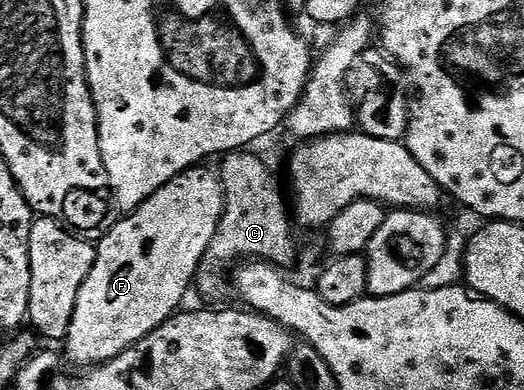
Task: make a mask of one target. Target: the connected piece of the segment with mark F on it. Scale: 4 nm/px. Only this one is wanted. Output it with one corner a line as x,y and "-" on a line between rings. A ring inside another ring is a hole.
191,168
185,170
182,174
177,174
172,180
168,180
168,184
164,184
152,196
148,196
148,200
144,200
136,209
129,211
128,216
122,216
122,219
120,219
118,223
115,221
113,225
101,235
101,237
103,236
102,239
97,239
92,272
88,272
88,280
84,280
84,284
80,288
80,296
76,296
76,308
64,339
64,345
66,345
64,354
71,363
79,362
79,367
89,368
92,366
100,366
104,362
111,362
116,356
123,354
129,346
135,346
141,338
151,334
161,322
165,322
167,318
171,317
171,315
181,307
178,305
181,304
182,297
186,294
186,289
192,286
192,283
197,279
198,265
201,264
202,257
204,257
206,250
212,244
212,236
216,236
218,225
222,219
224,206
221,177
219,177
215,171
213,174
210,170
202,169
206,168

